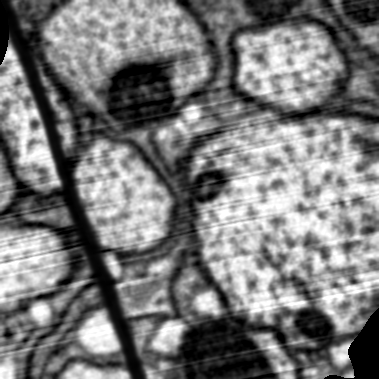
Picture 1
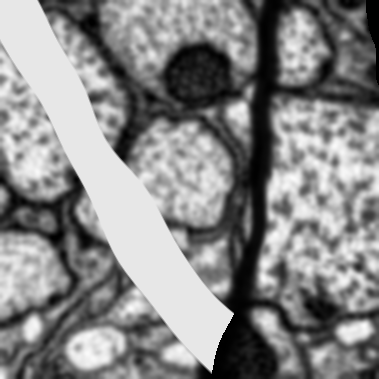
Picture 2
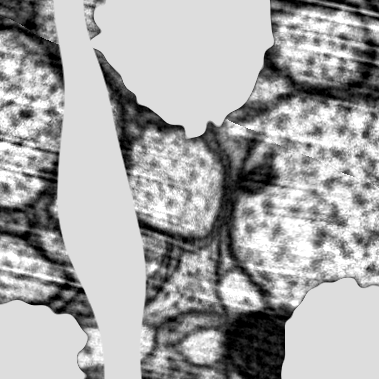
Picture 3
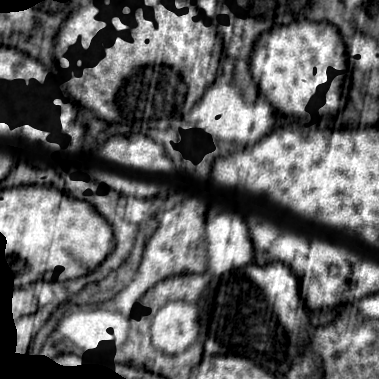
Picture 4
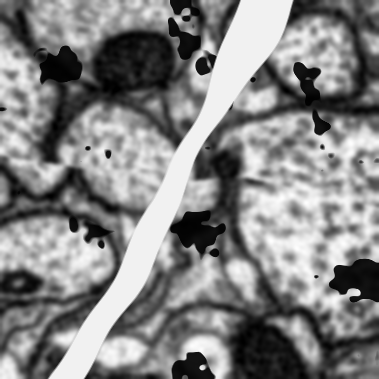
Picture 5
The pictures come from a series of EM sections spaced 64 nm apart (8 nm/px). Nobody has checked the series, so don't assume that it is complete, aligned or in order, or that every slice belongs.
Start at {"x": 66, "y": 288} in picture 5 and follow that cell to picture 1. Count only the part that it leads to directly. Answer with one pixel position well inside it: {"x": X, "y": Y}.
{"x": 5, "y": 267}

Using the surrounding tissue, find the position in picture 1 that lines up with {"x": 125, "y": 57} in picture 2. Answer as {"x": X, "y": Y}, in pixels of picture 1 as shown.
{"x": 67, "y": 72}

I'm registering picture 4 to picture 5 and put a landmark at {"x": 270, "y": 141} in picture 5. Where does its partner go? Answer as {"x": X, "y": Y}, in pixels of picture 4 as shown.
{"x": 263, "y": 176}

